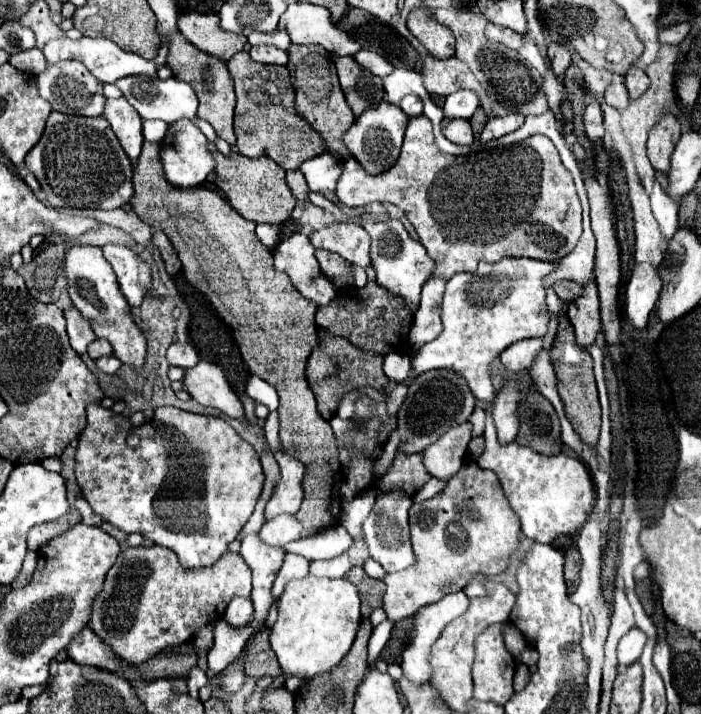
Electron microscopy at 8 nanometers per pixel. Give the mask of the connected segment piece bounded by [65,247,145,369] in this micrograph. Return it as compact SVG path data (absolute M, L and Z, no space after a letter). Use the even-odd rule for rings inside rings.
M71 247L65 255L65 277L69 281L69 297L73 305L91 321L91 327L97 337L107 339L113 349L115 357L135 369L143 367L143 353L145 353L145 335L135 325L131 307L125 301L119 285L115 281L115 273L109 261L103 257L99 247Z

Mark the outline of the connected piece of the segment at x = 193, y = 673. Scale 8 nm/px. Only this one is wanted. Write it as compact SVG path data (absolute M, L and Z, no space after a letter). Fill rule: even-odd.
M193 667L193 669L189 671L189 675L185 677L185 681L187 681L187 687L189 687L189 695L191 695L191 697L197 697L197 691L199 691L203 685L209 683L207 675L205 675L199 667Z

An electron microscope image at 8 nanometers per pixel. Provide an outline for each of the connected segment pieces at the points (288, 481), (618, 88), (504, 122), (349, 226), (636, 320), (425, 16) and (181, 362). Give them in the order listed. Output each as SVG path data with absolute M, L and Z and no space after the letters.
M283 445L275 451L275 461L279 463L281 475L275 491L265 507L265 519L277 517L279 513L297 513L303 501L303 475L305 465L297 459L295 449L285 449Z
M613 83L607 87L605 91L605 101L615 107L615 109L625 109L629 105L629 95L627 95L627 89L623 83Z
M511 113L507 117L495 117L495 119L489 119L483 133L479 135L479 141L481 143L487 143L487 141L493 141L493 139L499 139L507 133L513 133L517 131L521 125L523 125L523 119L525 117L519 117L519 113Z
M331 223L309 235L313 247L341 255L353 265L367 267L369 261L369 237L361 225L355 223Z
M641 263L633 269L633 275L625 293L625 317L633 329L645 329L649 323L649 313L653 311L659 297L661 281L657 269L651 263Z
M415 9L407 21L409 31L419 39L427 53L435 59L449 59L455 55L455 37L453 33L439 25L427 9Z
M171 343L171 347L167 349L167 361L171 365L189 369L189 367L195 367L195 363L199 361L199 357L197 357L197 351L189 343L185 343L185 345Z

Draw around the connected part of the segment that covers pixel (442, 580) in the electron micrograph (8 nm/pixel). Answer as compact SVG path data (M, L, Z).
M477 463L463 465L461 471L447 481L447 487L439 495L423 503L413 503L409 509L409 525L415 563L405 571L387 575L383 579L387 585L387 591L383 595L383 611L387 613L387 619L391 623L411 617L419 607L435 603L449 593L461 591L461 585L467 585L475 573L497 575L505 571L511 553L517 551L519 541L519 519L511 513L511 507L507 505L507 499L499 489L495 473L479 469Z

